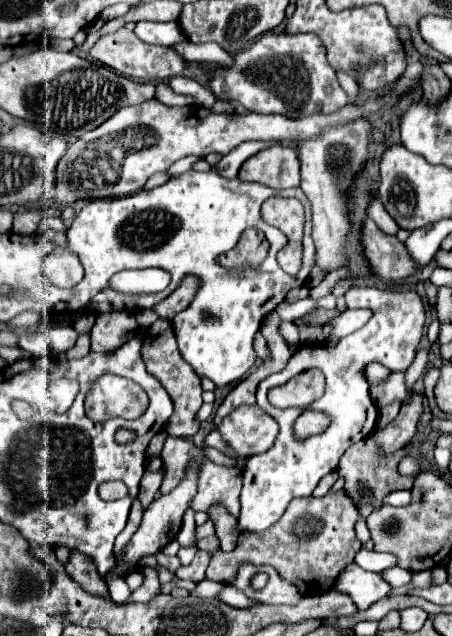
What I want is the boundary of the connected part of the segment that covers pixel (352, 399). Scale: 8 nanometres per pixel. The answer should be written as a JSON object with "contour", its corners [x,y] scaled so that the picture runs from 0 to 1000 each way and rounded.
{"contour":[[[779,451],[765,461],[765,480],[770,486],[819,486],[823,502],[801,517],[783,520],[770,530],[757,530],[739,546],[664,542],[619,586],[597,590],[584,599],[584,605],[571,605],[566,634],[597,649],[597,634],[588,627],[597,608],[628,605],[633,599],[642,599],[642,593],[677,580],[690,577],[708,580],[721,590],[721,615],[708,624],[708,631],[695,631],[681,643],[704,643],[721,656],[730,656],[730,671],[708,684],[655,690],[646,671],[655,656],[664,656],[677,643],[639,642],[628,649],[602,653],[619,668],[619,684],[611,690],[611,700],[593,712],[549,719],[535,737],[540,763],[531,775],[531,794],[535,794],[527,813],[531,835],[562,838],[606,825],[650,781],[690,778],[704,756],[748,734],[752,719],[765,712],[765,706],[792,697],[796,690],[814,687],[819,678],[827,678],[836,659],[836,640],[819,624],[814,602],[805,593],[805,577],[814,571],[836,568],[867,583],[894,583],[912,574],[920,561],[942,514],[942,483],[934,467],[916,454],[845,458],[836,451]]]}

